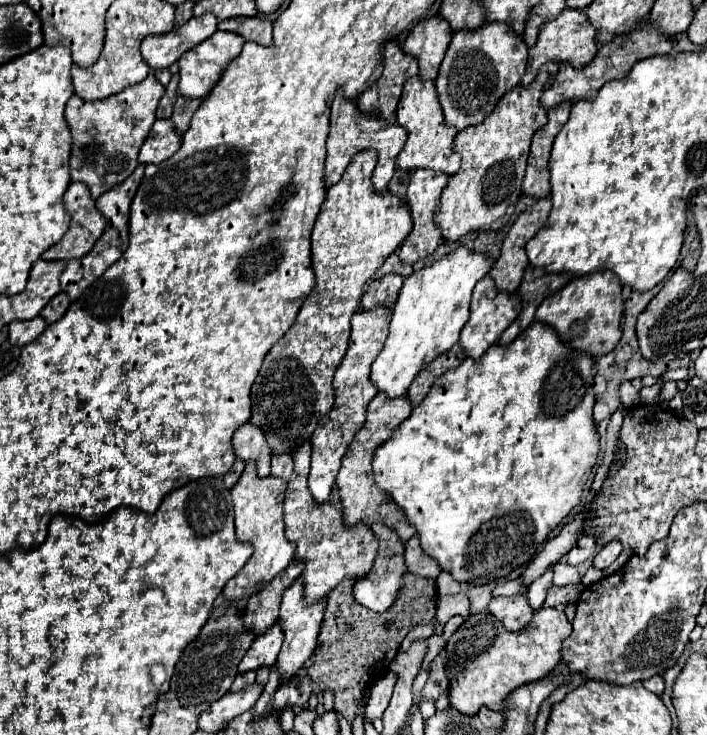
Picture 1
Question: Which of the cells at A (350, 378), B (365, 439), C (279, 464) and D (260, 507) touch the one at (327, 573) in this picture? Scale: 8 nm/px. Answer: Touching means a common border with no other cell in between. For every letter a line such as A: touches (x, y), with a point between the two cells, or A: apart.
A: touches (307, 480)
B: touches (342, 513)
C: touches (292, 468)
D: touches (284, 523)

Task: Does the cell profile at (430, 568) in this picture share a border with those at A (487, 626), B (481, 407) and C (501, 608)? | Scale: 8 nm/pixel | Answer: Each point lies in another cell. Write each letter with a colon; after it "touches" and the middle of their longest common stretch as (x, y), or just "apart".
A: apart
B: touches (428, 555)
C: apart

